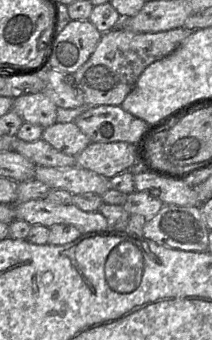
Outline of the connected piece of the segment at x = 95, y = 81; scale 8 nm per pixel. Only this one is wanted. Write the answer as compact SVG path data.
M115 27L103 33L89 59L73 73L74 80L83 93L84 104L89 107L121 105L144 69L171 54L193 31L195 30L178 27L153 33L135 33Z

